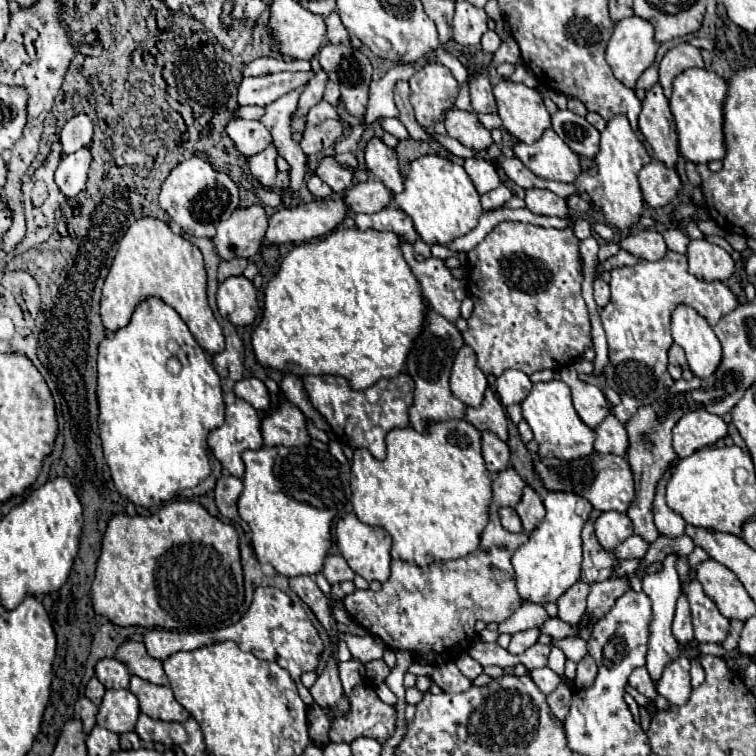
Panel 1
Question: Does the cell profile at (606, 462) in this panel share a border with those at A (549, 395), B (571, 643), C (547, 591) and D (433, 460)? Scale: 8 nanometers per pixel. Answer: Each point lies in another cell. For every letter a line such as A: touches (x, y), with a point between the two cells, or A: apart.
A: touches (565, 460)
B: apart
C: touches (574, 493)
D: apart

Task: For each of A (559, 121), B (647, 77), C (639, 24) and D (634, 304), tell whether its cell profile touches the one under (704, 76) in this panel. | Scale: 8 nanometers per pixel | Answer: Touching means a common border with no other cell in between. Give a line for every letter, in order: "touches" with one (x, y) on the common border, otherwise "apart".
A: apart
B: apart
C: apart
D: apart

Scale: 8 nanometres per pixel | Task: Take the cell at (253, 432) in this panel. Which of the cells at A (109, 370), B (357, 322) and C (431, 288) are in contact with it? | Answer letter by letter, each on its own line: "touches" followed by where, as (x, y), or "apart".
A: touches (208, 436)
B: apart
C: apart

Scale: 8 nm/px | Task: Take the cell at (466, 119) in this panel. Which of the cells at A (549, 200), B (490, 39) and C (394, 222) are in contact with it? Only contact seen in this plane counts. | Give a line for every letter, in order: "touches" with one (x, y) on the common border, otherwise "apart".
A: apart
B: apart
C: apart

